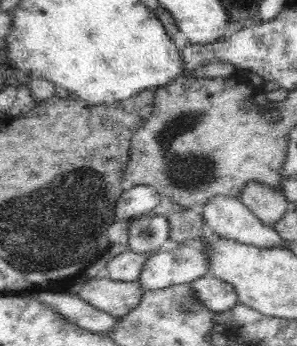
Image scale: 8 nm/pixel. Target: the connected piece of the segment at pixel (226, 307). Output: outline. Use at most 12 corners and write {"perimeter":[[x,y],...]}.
{"perimeter":[[212,275],[190,290],[213,313],[231,311],[236,289]]}

